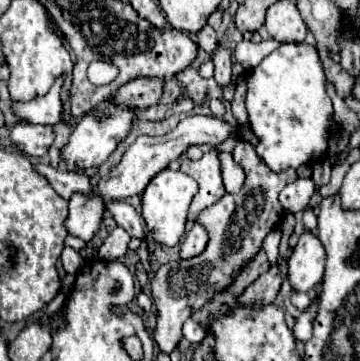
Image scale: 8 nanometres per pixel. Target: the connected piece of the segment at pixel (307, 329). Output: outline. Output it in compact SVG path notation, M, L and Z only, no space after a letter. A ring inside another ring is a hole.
M312 301L310 307L296 319L294 337L298 341L308 341L312 337L312 319L314 319L314 313L316 313L316 301Z

